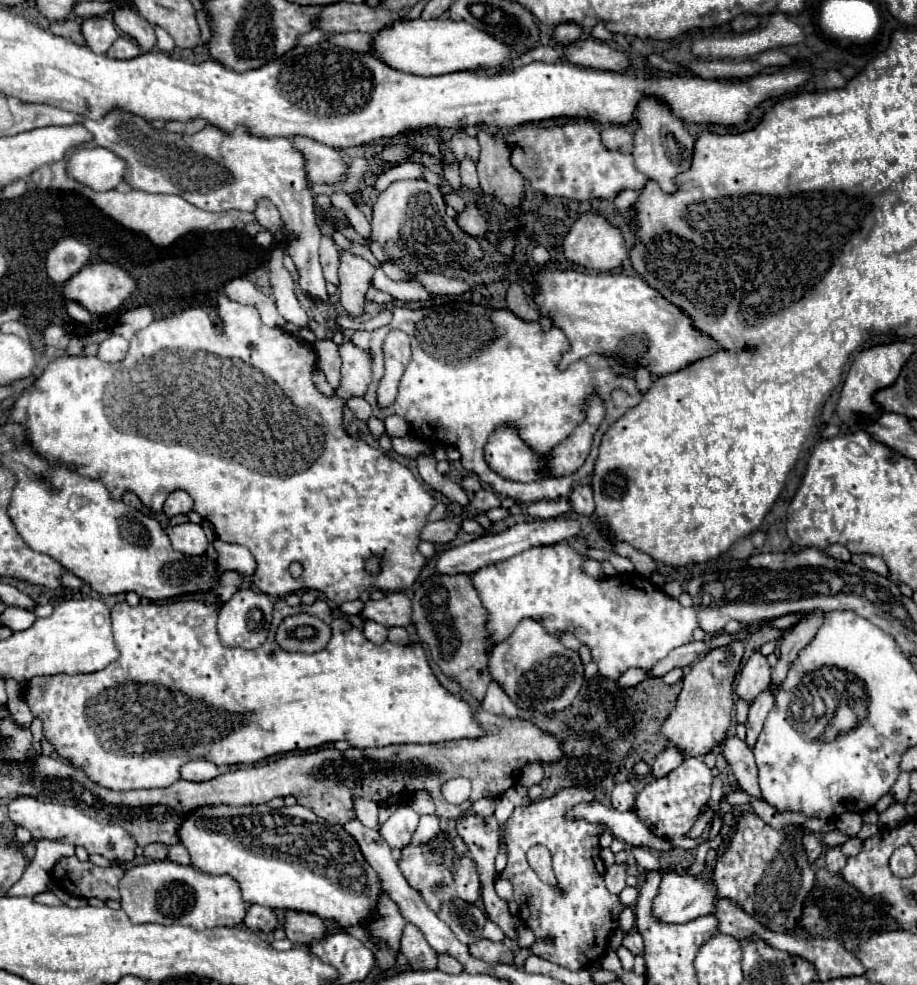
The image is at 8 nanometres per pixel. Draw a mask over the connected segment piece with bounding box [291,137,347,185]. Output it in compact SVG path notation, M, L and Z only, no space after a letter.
M293 137L291 139L297 149L303 151L307 159L307 175L311 183L341 183L347 175L347 163L343 161L341 153L333 147L317 143L307 137Z

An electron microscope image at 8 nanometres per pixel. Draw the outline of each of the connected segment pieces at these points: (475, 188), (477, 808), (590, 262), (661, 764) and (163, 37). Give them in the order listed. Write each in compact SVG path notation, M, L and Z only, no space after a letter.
M463 159L461 161L461 183L471 193L479 193L481 191L479 179L477 179L477 169L475 169L475 163L471 159Z
M479 799L479 801L473 801L457 819L463 819L465 815L473 815L473 813L477 813L481 817L489 817L489 815L493 815L493 811L495 811L493 799Z
M583 213L569 229L567 237L563 239L563 253L569 261L583 265L595 271L613 271L619 269L621 263L629 257L623 233L619 227L613 227L603 215L597 213Z
M669 747L669 749L663 749L659 755L657 755L657 759L655 759L655 763L653 763L653 775L655 777L665 777L669 771L673 771L673 769L677 769L679 765L681 765L681 761L683 761L683 755L681 755L681 751L677 749L677 747Z
M155 27L155 35L157 35L157 47L161 51L165 51L165 53L173 53L175 43L173 43L171 35L165 29L161 29L161 27Z

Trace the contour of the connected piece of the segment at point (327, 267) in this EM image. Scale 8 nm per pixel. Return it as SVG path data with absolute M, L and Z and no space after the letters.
M321 237L321 267L323 267L325 281L337 285L339 283L339 277L337 277L339 253L337 253L337 247L331 237Z

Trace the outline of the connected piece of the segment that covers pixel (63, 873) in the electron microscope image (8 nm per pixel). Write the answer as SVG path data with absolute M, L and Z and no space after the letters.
M63 857L53 873L51 879L63 891L77 895L77 897L97 897L97 899L119 899L119 879L121 879L121 865L111 865L109 869L97 867L91 861L81 863L77 857Z

